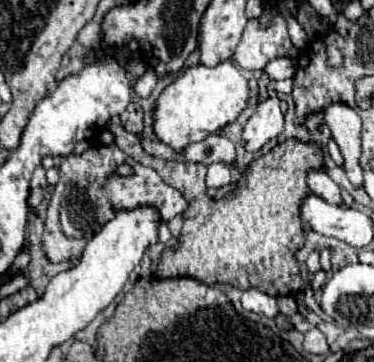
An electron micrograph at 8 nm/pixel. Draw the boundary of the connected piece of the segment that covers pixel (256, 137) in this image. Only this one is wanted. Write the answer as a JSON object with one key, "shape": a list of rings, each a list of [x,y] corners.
{"shape":[[[268,97],[266,101],[258,103],[256,111],[244,125],[244,147],[250,153],[256,153],[262,149],[264,143],[278,137],[284,131],[284,115],[278,107],[278,99]]]}

